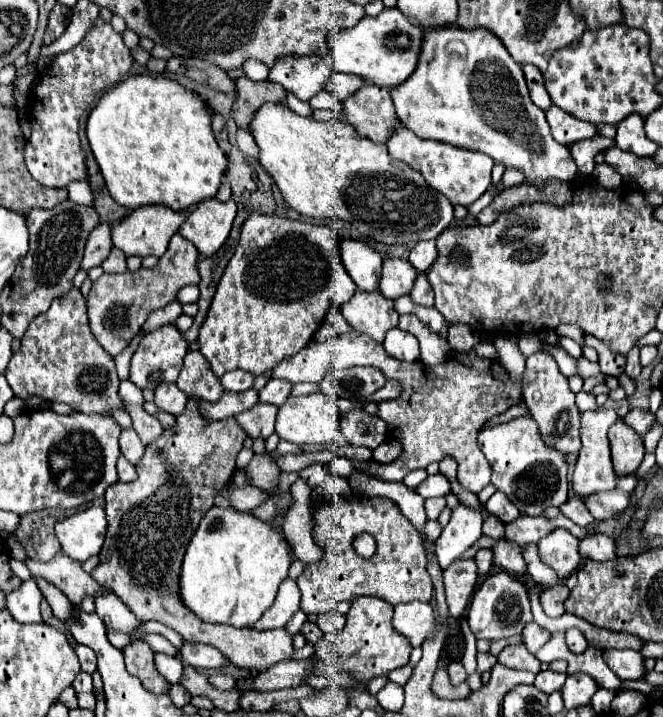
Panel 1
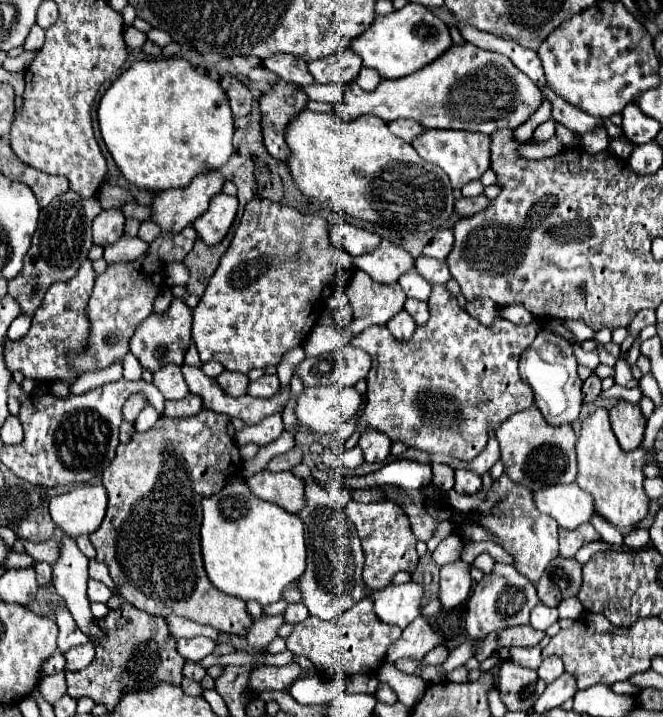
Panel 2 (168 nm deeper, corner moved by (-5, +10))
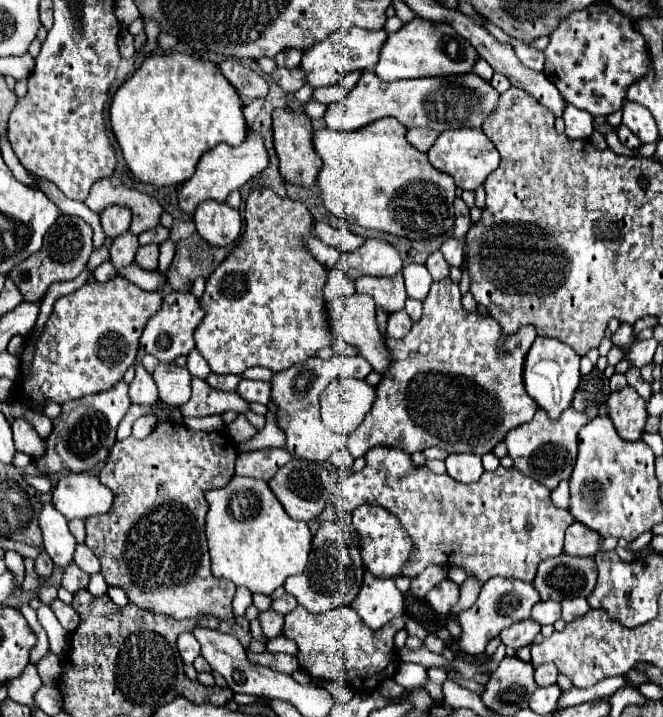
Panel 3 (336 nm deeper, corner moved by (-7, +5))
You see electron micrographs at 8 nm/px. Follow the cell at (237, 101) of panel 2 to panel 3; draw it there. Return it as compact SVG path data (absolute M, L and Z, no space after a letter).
M225 60L219 64L219 68L221 68L221 74L229 80L229 84L239 92L241 106L251 104L257 98L265 98L267 82L257 72L249 70L247 66L235 60Z

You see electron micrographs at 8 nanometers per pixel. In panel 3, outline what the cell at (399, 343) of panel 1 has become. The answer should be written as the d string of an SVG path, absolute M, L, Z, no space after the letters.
M405 310L401 312L393 312L389 316L389 322L387 322L387 338L395 338L395 340L401 340L409 334L411 330L411 318L409 314L405 314Z

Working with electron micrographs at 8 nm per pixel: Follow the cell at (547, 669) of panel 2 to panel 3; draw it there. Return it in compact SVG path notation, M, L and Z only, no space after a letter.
M547 662L547 664L541 664L535 668L535 682L539 686L551 686L551 684L557 684L557 676L559 676L559 670L553 662Z

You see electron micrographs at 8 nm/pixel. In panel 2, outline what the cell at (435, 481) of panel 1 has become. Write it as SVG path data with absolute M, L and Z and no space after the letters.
M395 459L393 463L383 465L379 471L369 475L357 477L347 476L342 480L344 488L353 490L359 487L373 485L373 483L391 483L409 489L425 489L433 481L431 467L425 463L409 461L409 459Z

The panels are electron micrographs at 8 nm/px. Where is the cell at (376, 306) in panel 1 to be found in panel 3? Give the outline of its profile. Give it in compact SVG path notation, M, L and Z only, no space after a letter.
M395 274L393 278L357 278L355 292L367 294L381 306L387 314L403 310L407 294L403 286L403 274Z

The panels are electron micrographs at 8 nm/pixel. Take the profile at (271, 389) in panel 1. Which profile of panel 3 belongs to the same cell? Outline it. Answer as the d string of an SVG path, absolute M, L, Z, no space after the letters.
M241 380L237 386L237 392L249 400L249 402L259 402L259 404L269 404L271 400L271 384L263 380Z

